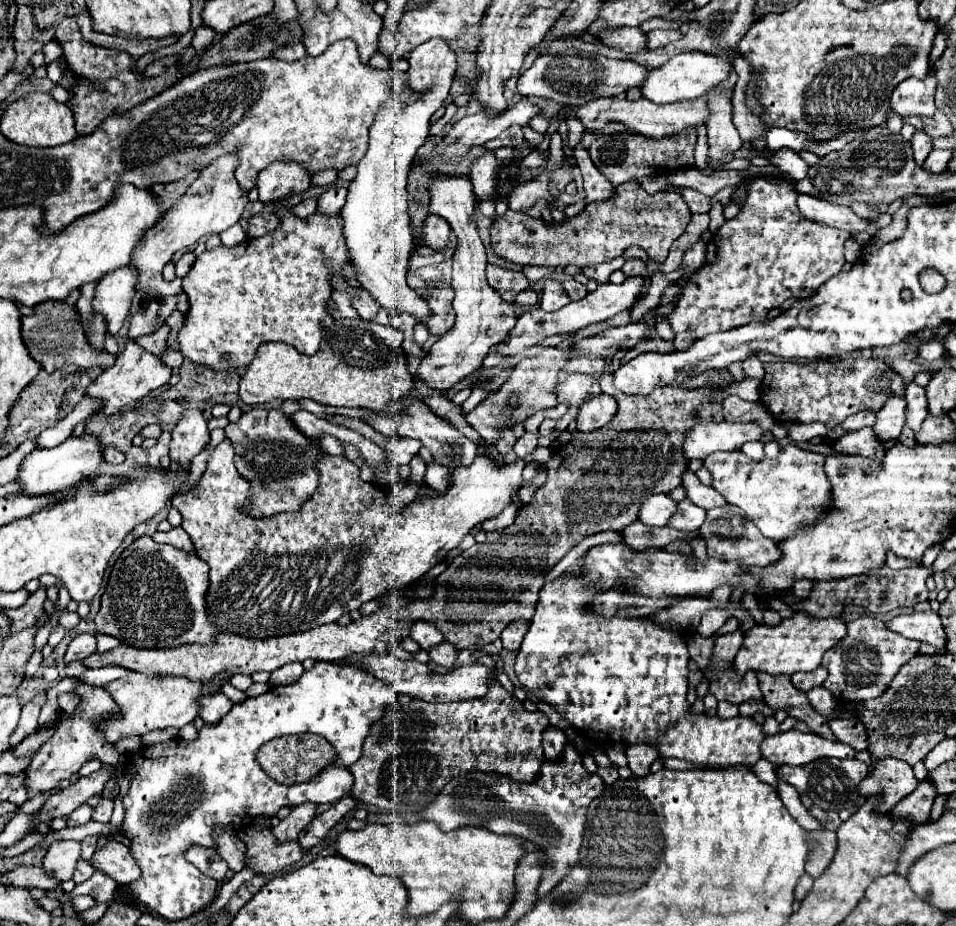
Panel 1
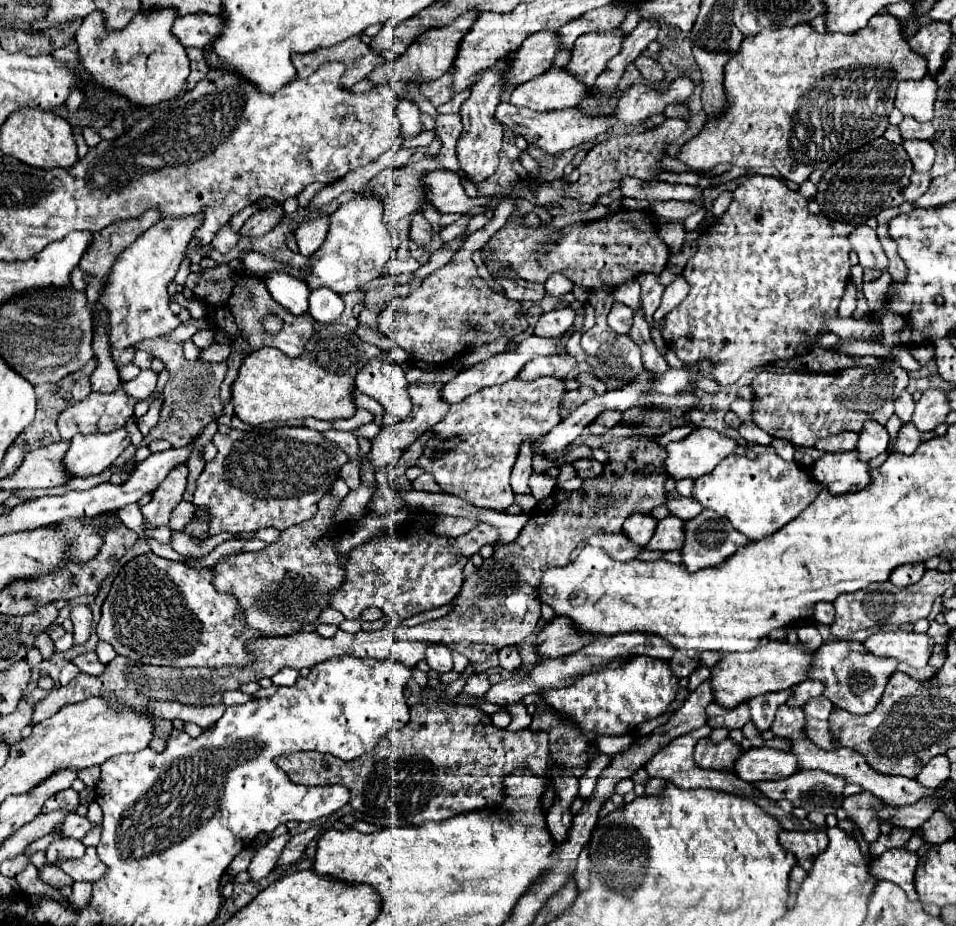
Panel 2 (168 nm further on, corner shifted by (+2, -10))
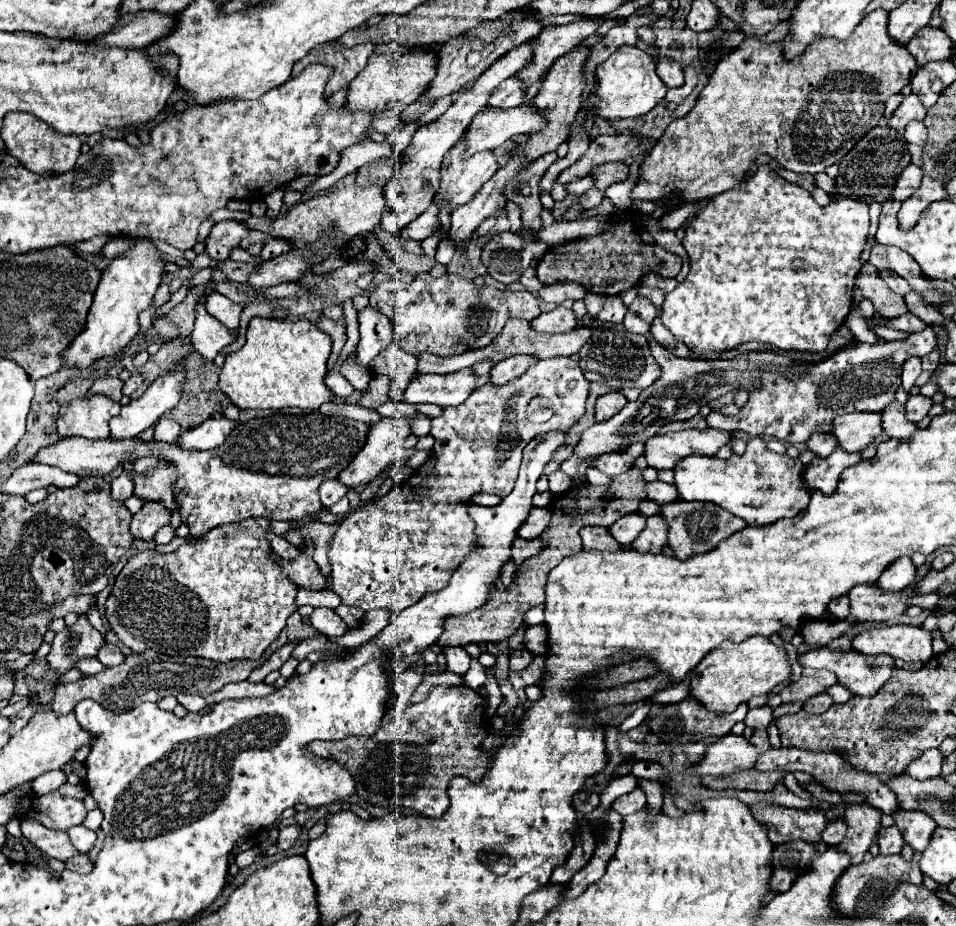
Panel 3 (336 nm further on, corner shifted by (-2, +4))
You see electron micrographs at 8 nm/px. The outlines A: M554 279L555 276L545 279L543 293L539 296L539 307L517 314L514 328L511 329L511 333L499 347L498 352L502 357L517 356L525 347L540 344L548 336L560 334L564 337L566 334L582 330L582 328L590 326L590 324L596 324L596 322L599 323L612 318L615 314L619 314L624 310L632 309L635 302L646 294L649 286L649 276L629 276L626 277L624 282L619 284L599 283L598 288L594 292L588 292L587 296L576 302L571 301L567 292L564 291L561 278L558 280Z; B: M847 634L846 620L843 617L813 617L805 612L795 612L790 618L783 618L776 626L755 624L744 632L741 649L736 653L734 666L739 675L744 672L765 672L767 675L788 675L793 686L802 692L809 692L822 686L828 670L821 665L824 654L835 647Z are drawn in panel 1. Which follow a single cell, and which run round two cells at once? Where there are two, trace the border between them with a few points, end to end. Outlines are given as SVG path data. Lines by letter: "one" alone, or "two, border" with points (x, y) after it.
A: two, border (571, 301), (552, 311), (544, 311), (539, 307)
B: two, border (820, 665), (811, 671), (796, 671), (790, 677)

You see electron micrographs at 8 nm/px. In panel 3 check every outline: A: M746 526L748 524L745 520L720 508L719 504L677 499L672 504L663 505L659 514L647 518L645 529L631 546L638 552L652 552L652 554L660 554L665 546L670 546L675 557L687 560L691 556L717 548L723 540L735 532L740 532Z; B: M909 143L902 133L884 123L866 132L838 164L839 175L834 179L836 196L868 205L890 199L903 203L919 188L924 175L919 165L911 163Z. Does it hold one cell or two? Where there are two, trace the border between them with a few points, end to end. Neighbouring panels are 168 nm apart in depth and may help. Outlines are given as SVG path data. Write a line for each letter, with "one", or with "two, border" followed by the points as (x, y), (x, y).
A: two, border (658, 514), (664, 518), (668, 526), (668, 545)
B: two, border (910, 162), (898, 176), (891, 192), (891, 198)

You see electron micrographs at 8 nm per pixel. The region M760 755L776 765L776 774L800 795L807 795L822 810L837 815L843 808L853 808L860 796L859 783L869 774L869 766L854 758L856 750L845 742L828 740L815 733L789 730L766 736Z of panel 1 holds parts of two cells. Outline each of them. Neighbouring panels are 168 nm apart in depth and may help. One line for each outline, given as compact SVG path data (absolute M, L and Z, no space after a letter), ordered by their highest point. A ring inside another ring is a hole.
M792 729L764 737L760 744L760 755L776 767L799 767L822 758L854 758L856 750L845 742Z
M834 757L815 760L805 766L776 767L776 774L787 785L795 787L800 795L807 795L822 810L837 815L843 808L853 808L860 796L859 783L869 774L869 766L857 758L839 759Z

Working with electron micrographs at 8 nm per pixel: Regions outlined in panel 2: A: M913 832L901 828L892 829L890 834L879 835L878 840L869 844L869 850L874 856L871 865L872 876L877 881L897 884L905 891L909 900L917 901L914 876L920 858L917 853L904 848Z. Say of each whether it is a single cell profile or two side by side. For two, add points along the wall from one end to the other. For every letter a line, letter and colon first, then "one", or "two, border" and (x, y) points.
A: two, border (903, 847), (886, 850), (874, 857)

